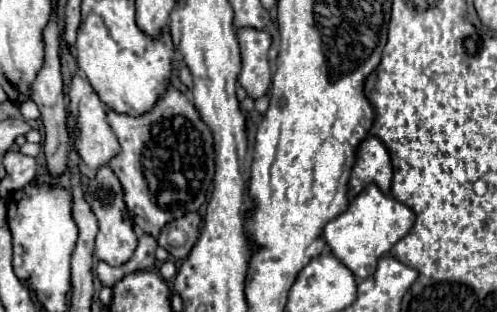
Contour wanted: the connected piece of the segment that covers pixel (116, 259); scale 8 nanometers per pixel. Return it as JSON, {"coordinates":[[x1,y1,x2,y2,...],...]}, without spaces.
{"coordinates":[[107,165,99,167,95,177,89,179,87,189,85,189,85,201,89,203,91,211,95,213,97,221,99,221,99,233,97,233,93,257,99,261,105,261,107,265,113,265,113,267,127,263,137,249,137,235,135,235,133,223,127,215,127,205,123,199,123,187,121,187,117,175]]}

